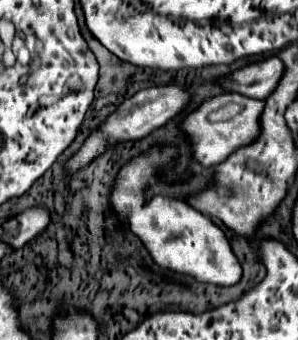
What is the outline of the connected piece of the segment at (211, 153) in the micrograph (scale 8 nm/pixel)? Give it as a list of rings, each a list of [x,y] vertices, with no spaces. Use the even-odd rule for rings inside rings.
[[[227,93],[205,101],[183,123],[183,131],[193,141],[193,159],[199,161],[201,165],[219,165],[237,149],[253,143],[253,139],[261,135],[259,119],[263,109],[265,109],[263,99],[253,99],[239,93]]]

